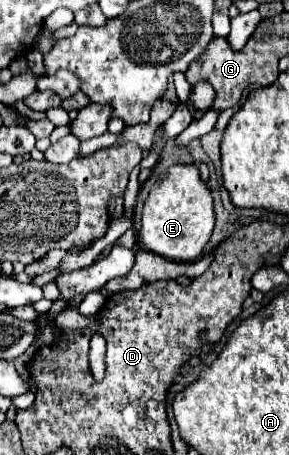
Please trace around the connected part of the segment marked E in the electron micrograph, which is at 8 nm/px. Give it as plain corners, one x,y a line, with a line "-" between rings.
196,165
170,167
150,189
142,209
138,229
138,245
150,253
158,253
170,261
196,261
202,257
214,227
212,195
200,179

